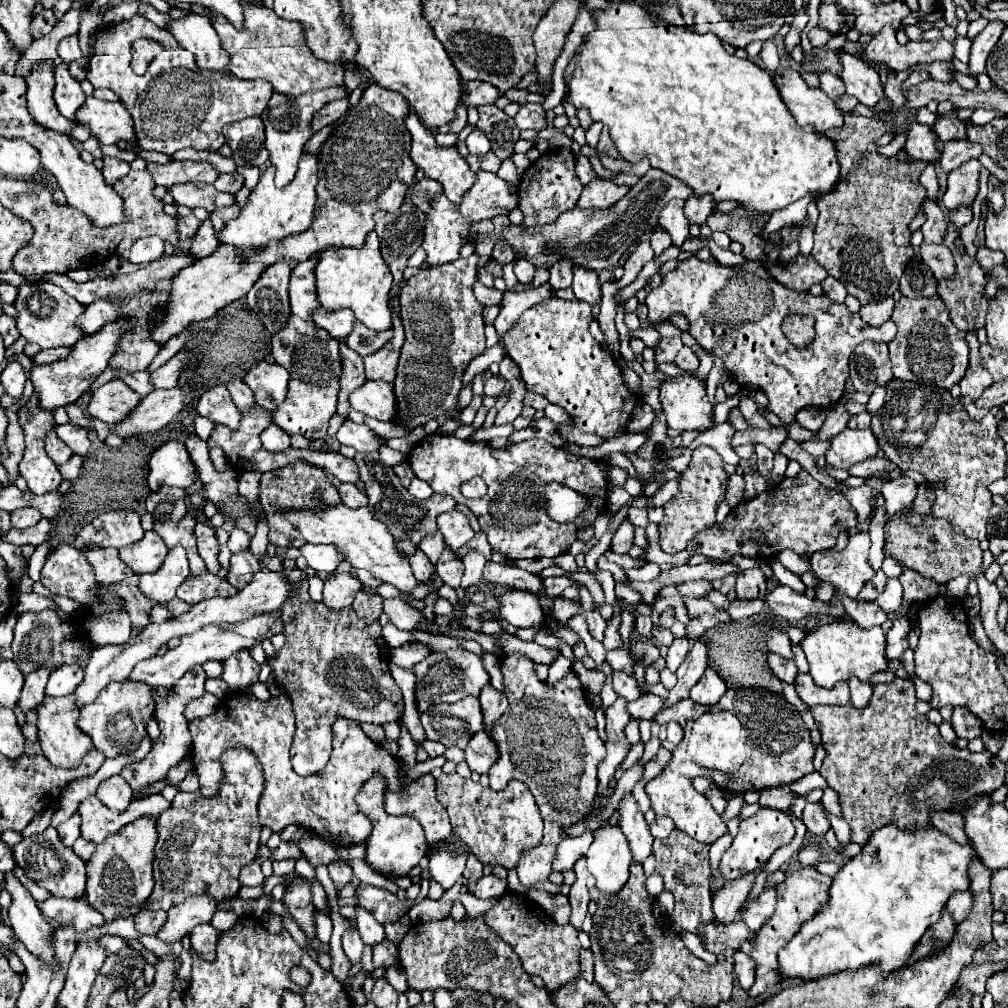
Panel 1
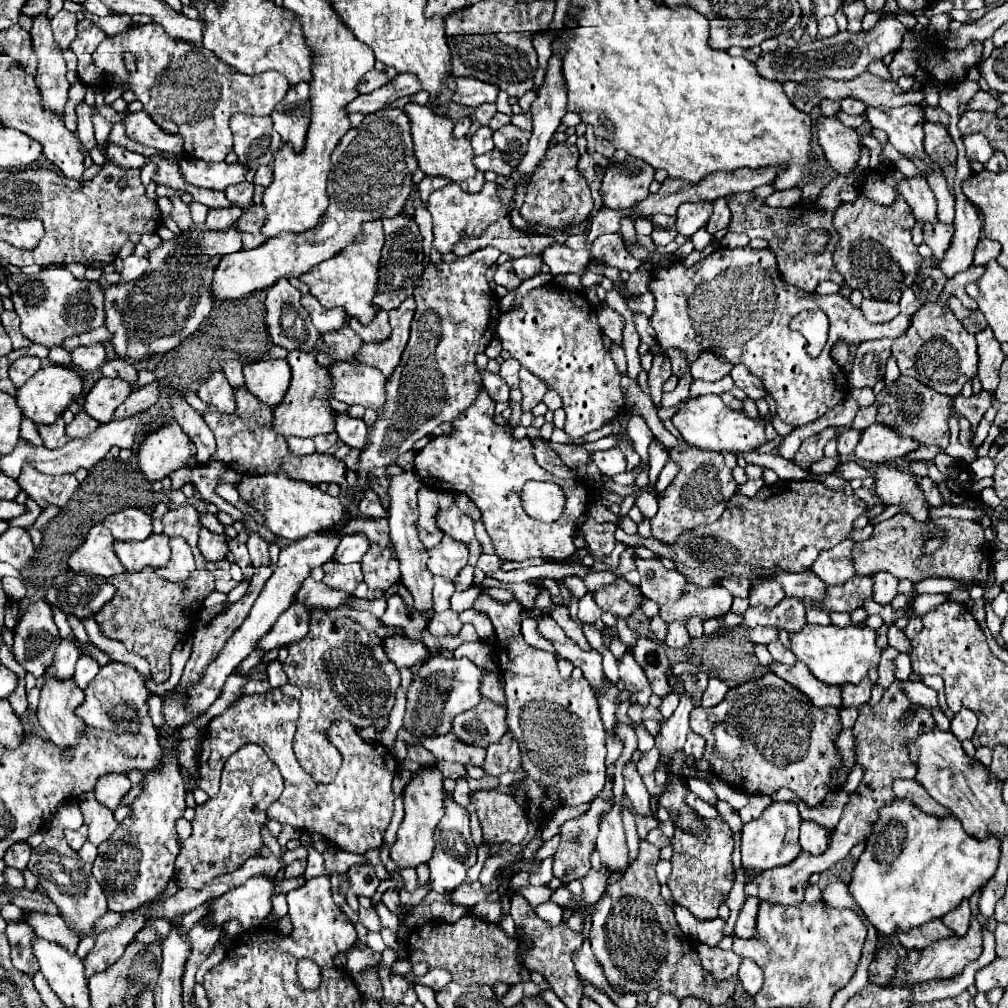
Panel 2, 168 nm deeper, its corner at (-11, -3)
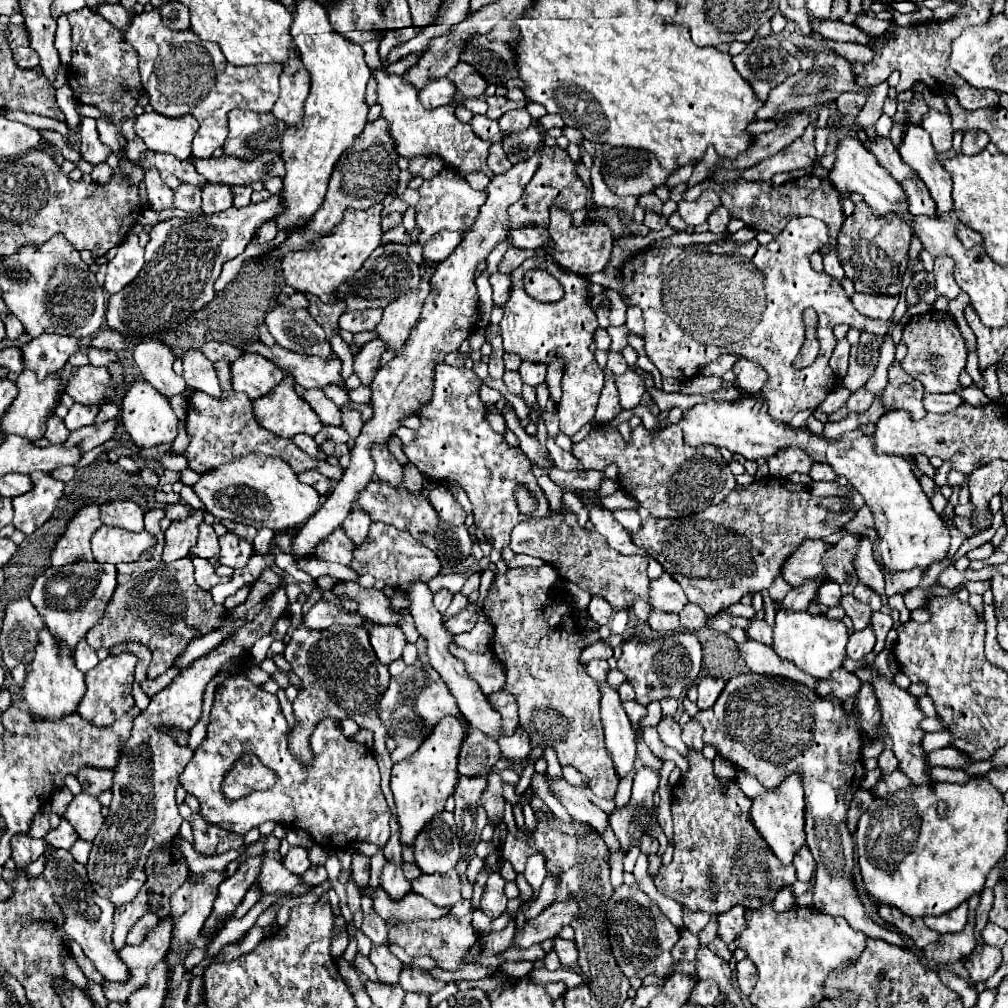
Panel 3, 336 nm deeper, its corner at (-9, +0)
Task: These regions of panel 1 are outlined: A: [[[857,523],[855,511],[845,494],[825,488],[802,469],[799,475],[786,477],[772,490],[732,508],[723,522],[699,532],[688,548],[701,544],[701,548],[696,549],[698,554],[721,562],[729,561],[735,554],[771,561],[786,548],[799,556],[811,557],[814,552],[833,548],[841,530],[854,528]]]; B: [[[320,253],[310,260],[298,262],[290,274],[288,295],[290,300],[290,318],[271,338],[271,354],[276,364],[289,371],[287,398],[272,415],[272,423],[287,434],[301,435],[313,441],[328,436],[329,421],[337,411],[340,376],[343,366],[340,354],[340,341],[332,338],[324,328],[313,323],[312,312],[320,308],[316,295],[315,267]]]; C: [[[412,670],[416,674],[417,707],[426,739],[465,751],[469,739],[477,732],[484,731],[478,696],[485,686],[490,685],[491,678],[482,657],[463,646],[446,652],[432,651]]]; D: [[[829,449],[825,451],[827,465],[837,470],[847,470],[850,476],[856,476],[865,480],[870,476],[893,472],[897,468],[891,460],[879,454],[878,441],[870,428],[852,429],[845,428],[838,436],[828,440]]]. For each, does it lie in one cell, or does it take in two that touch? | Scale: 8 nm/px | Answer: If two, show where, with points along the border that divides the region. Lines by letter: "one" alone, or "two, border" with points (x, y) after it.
A: one
B: one
C: two, border (477, 697), (467, 695), (454, 702), (432, 703), (420, 713)
D: two, border (878, 454), (854, 463), (847, 470)

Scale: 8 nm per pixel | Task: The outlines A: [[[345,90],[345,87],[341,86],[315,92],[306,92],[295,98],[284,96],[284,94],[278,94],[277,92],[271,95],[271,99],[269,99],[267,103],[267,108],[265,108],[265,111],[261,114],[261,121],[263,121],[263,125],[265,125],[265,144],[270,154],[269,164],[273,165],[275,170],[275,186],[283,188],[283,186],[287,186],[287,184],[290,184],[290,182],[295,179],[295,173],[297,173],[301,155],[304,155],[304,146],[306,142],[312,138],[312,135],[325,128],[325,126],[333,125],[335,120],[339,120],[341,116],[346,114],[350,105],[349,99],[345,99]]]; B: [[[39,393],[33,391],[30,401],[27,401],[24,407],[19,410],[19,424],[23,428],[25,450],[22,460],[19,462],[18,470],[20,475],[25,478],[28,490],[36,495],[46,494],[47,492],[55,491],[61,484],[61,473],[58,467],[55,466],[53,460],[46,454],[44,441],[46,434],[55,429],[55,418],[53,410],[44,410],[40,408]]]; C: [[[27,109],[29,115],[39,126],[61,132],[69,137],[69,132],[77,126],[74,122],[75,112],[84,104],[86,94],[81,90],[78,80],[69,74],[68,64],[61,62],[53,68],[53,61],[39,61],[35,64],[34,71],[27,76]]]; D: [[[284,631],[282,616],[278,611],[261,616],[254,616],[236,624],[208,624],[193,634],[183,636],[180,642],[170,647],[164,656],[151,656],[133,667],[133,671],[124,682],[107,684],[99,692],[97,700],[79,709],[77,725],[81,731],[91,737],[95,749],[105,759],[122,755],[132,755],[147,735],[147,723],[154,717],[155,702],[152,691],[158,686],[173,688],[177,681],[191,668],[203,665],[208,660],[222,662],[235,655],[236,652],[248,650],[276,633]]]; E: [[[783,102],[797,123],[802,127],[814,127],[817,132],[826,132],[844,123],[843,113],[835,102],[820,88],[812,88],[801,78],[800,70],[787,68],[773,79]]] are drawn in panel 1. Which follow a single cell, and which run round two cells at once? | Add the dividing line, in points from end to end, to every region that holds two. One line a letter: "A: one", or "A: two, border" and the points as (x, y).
A: two, border (344, 98), (335, 98), (325, 103), (312, 116), (310, 128), (314, 132)
B: one
C: two, border (54, 69), (52, 92), (54, 103), (63, 115), (73, 121)
D: two, border (128, 681), (144, 682), (153, 689)
E: one

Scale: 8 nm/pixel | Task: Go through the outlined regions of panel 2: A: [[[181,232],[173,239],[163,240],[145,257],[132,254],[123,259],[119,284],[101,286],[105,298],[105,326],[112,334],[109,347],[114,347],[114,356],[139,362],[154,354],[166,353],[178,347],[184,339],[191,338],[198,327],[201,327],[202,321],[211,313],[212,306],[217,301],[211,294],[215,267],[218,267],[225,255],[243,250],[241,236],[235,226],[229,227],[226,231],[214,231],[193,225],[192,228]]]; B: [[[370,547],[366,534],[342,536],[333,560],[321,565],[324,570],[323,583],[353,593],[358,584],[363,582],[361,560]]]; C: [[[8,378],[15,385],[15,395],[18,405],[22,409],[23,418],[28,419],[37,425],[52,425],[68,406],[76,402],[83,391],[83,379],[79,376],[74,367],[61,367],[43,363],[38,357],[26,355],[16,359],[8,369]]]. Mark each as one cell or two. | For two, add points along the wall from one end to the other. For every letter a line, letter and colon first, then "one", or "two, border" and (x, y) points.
A: two, border (147, 256), (148, 267), (146, 271), (131, 281), (119, 283)
B: two, border (333, 560), (344, 563), (360, 562)
C: two, border (44, 365), (30, 377), (17, 390)

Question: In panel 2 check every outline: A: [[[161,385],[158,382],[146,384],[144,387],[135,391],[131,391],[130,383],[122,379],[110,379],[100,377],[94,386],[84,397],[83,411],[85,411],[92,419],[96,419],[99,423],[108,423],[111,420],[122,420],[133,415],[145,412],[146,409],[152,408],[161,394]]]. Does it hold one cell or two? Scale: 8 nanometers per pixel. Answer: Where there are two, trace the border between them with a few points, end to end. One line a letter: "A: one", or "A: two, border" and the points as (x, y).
A: two, border (131, 391), (113, 412), (113, 419)

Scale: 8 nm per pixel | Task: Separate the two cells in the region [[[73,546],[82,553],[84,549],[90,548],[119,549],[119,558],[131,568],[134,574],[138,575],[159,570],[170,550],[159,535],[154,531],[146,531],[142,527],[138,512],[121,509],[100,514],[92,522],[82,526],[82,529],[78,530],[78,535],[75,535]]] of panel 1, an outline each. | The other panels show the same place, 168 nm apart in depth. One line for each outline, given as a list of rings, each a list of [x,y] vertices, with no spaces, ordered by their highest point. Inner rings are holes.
[[[114,509],[82,526],[75,535],[73,546],[82,553],[90,548],[128,548],[140,542],[145,531],[138,512]]]
[[[145,531],[140,542],[119,549],[119,558],[134,574],[153,573],[159,570],[170,550],[154,531]]]

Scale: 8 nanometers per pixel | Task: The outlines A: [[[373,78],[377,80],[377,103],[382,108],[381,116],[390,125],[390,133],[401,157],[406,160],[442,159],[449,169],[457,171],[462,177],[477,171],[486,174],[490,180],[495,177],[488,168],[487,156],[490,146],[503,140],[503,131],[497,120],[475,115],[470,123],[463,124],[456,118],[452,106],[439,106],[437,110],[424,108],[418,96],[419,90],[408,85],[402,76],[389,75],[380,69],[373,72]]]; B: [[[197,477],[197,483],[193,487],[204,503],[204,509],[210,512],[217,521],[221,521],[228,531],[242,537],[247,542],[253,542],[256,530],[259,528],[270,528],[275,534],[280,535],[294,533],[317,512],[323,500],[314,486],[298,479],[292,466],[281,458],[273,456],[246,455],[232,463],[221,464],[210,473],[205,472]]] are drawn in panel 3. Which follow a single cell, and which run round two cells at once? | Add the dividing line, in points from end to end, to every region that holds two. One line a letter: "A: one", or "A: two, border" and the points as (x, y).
A: two, border (470, 123), (473, 133), (491, 144)
B: two, border (220, 520), (232, 519), (248, 523), (256, 529)

